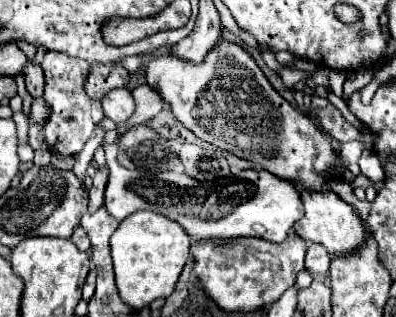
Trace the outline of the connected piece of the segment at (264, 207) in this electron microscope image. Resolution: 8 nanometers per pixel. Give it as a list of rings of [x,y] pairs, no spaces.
[[[106,144],[104,150],[110,168],[104,206],[118,222],[138,210],[152,210],[156,214],[166,214],[170,220],[176,220],[196,242],[234,238],[262,238],[268,242],[282,242],[294,222],[304,216],[300,190],[292,182],[282,180],[266,170],[242,170],[222,180],[200,182],[186,172],[144,174],[138,170],[128,170],[116,160],[116,144]]]

